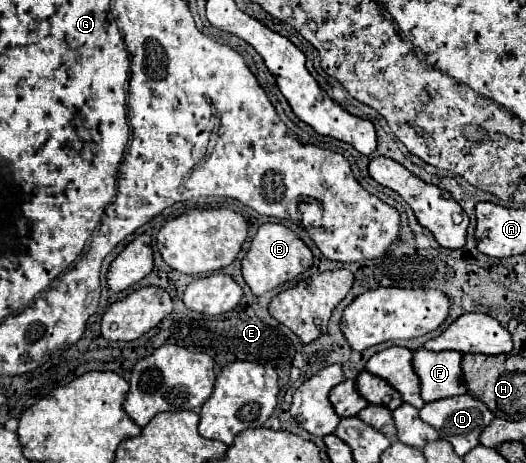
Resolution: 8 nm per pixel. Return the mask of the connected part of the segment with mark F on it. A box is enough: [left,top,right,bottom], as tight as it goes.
[413,351,467,403]

